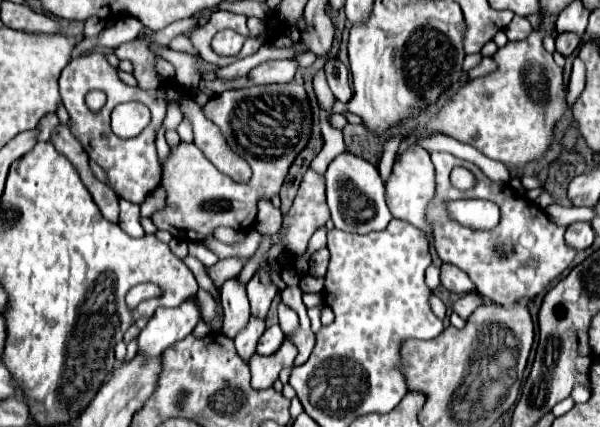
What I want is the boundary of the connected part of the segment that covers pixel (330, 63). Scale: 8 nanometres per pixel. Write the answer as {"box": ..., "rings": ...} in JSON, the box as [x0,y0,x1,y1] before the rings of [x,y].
{"box":[325,56,353,104],"rings":[[[329,56],[325,60],[325,76],[327,76],[329,88],[333,90],[335,98],[347,104],[351,100],[351,96],[353,96],[353,90],[349,86],[349,70],[347,70],[347,66],[339,58]]]}

